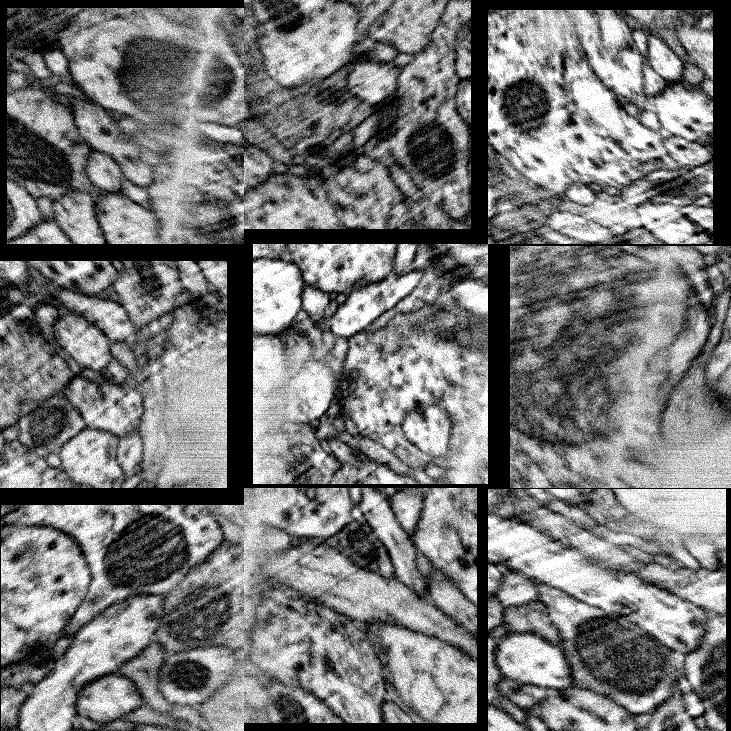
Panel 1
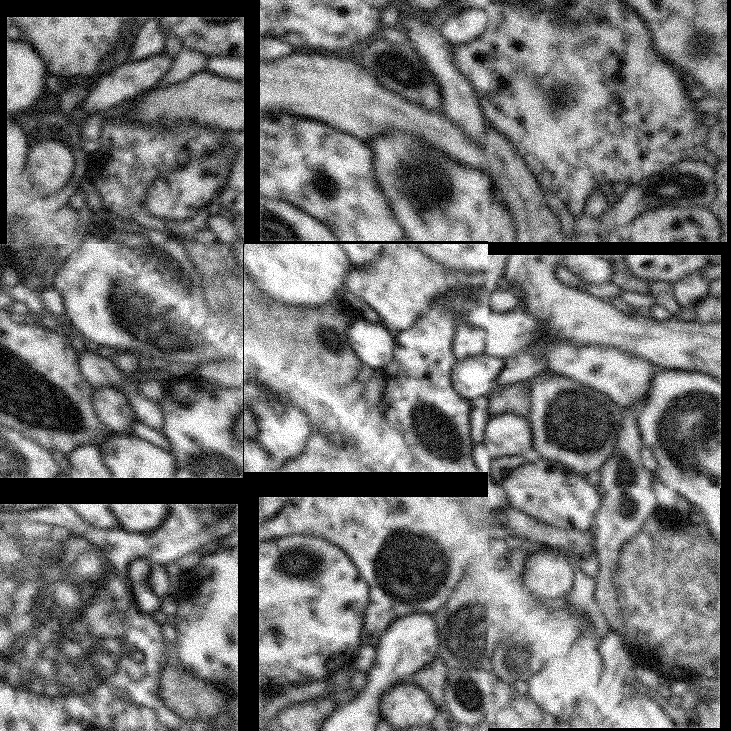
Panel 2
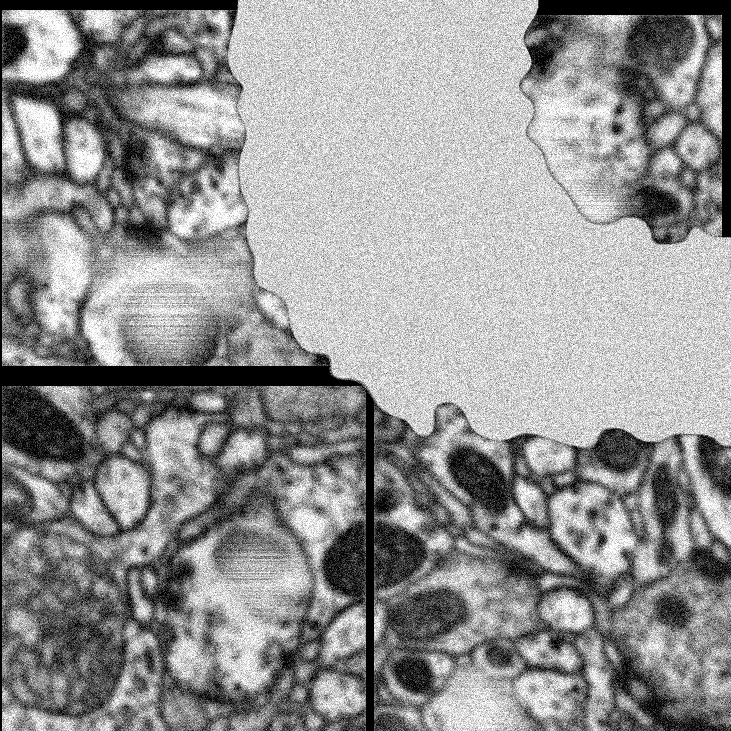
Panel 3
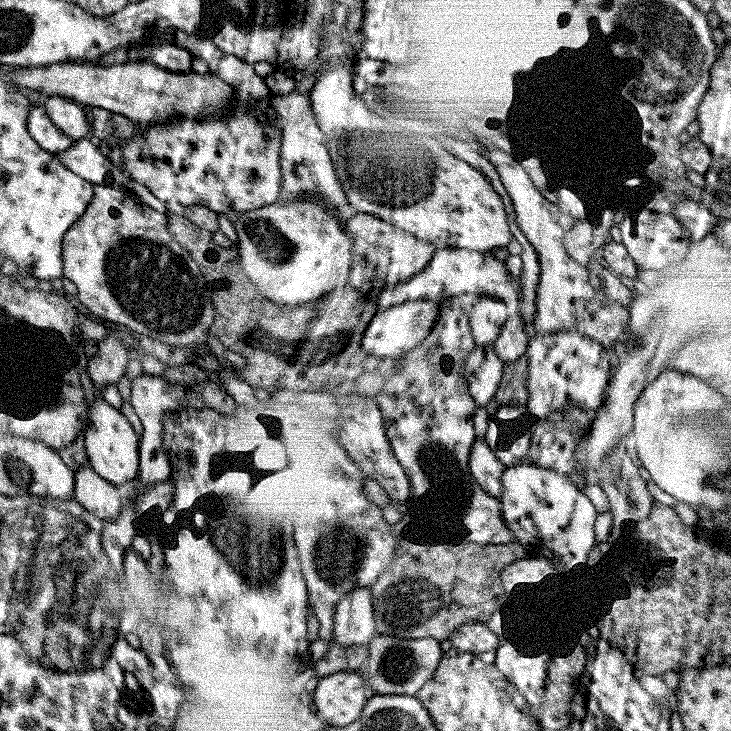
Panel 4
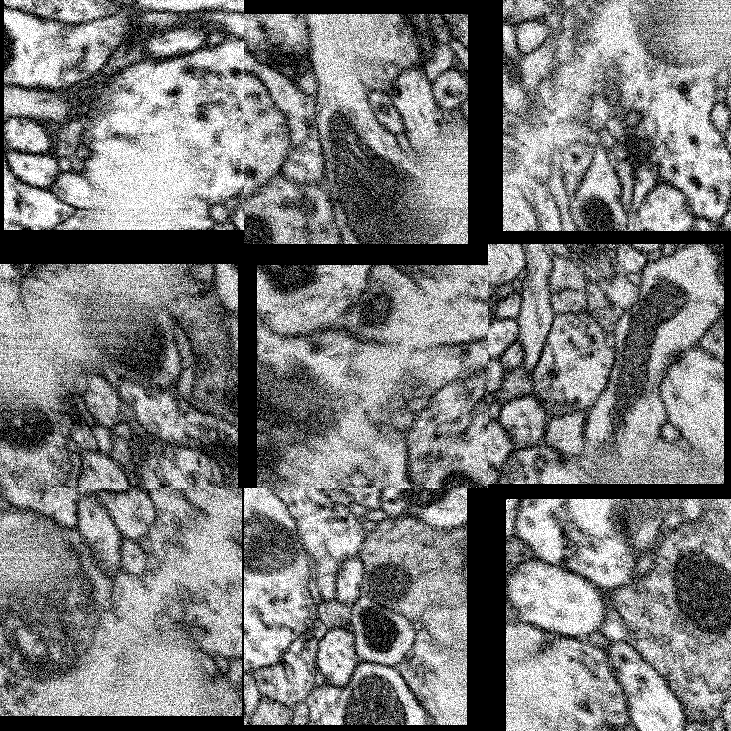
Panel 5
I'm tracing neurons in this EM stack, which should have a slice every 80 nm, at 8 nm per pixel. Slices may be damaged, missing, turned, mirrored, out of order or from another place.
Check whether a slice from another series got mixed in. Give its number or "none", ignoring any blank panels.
none

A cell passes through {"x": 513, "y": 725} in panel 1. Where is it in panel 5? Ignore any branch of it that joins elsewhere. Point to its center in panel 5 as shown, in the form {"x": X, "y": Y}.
{"x": 493, "y": 446}

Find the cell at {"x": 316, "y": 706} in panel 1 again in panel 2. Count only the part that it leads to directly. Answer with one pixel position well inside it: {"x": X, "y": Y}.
{"x": 292, "y": 255}

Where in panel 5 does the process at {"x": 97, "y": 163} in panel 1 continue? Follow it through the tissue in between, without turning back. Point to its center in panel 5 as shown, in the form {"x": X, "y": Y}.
{"x": 102, "y": 401}

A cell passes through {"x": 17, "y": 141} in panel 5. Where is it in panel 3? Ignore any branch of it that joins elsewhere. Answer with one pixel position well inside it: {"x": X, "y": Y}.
{"x": 84, "y": 152}

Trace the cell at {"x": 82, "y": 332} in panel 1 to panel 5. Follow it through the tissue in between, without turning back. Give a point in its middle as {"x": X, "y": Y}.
{"x": 554, "y": 601}

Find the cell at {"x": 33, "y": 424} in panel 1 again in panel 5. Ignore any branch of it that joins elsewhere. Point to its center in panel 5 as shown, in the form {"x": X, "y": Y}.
{"x": 437, "y": 620}

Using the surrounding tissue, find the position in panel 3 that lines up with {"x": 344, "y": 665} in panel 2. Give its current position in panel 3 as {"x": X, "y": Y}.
{"x": 282, "y": 665}

